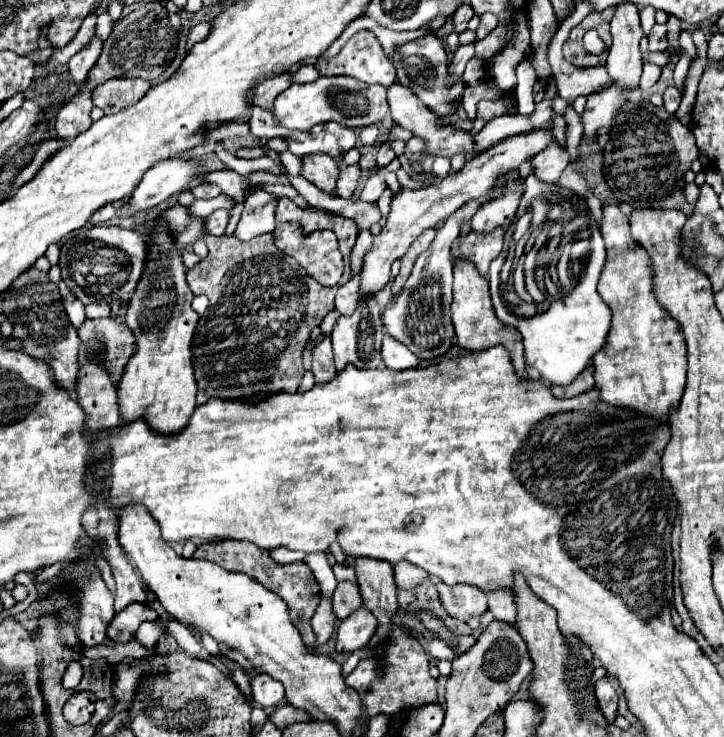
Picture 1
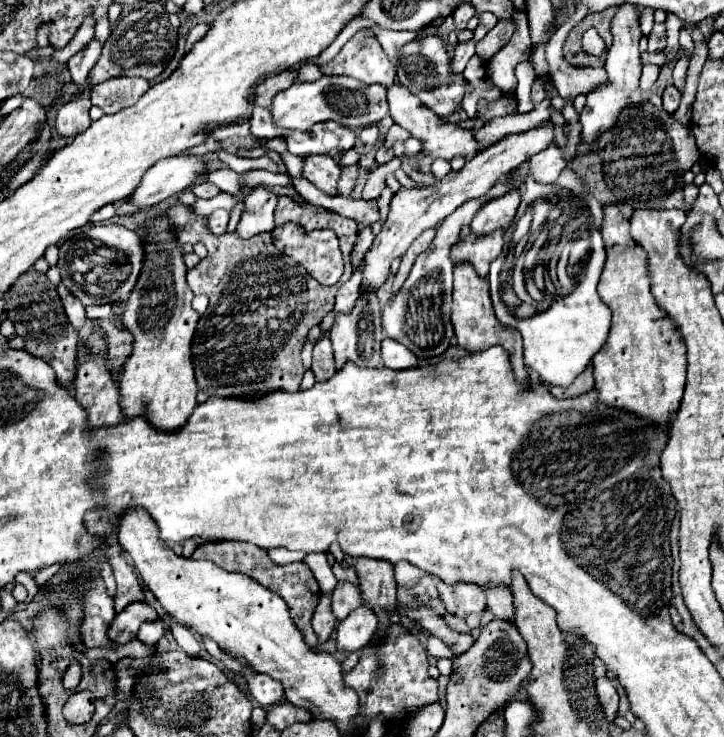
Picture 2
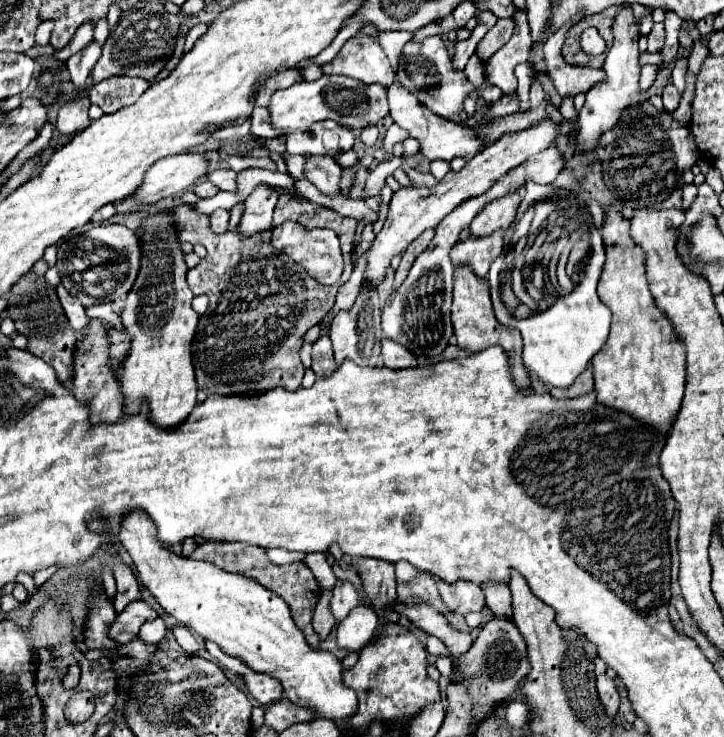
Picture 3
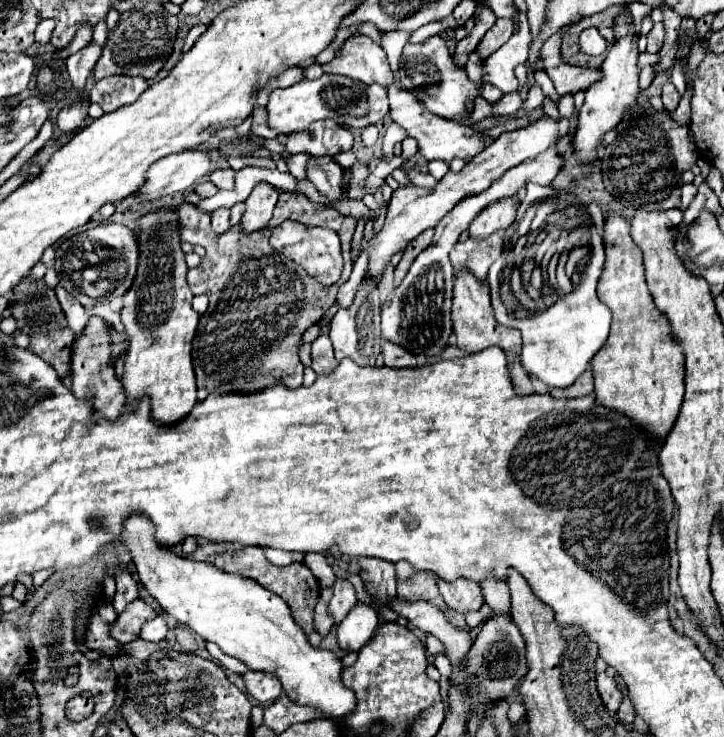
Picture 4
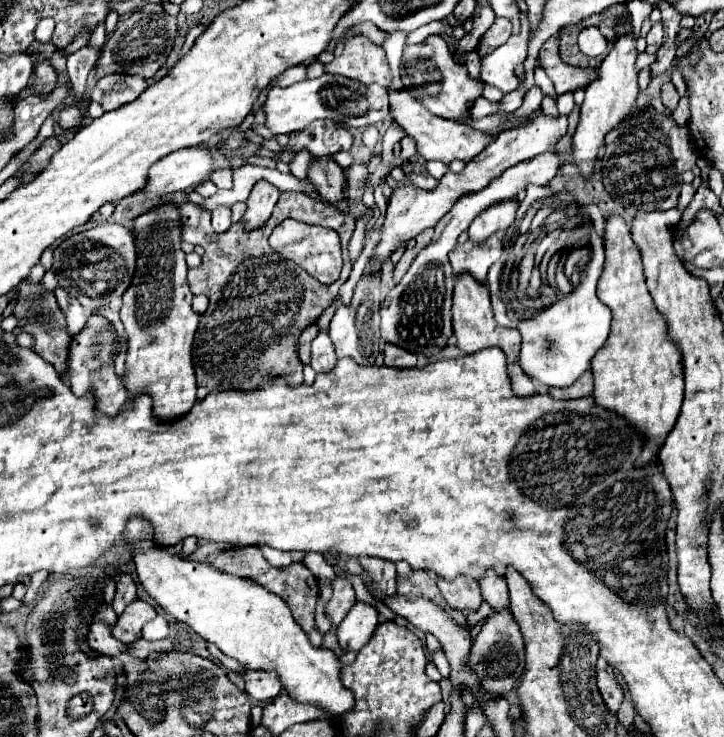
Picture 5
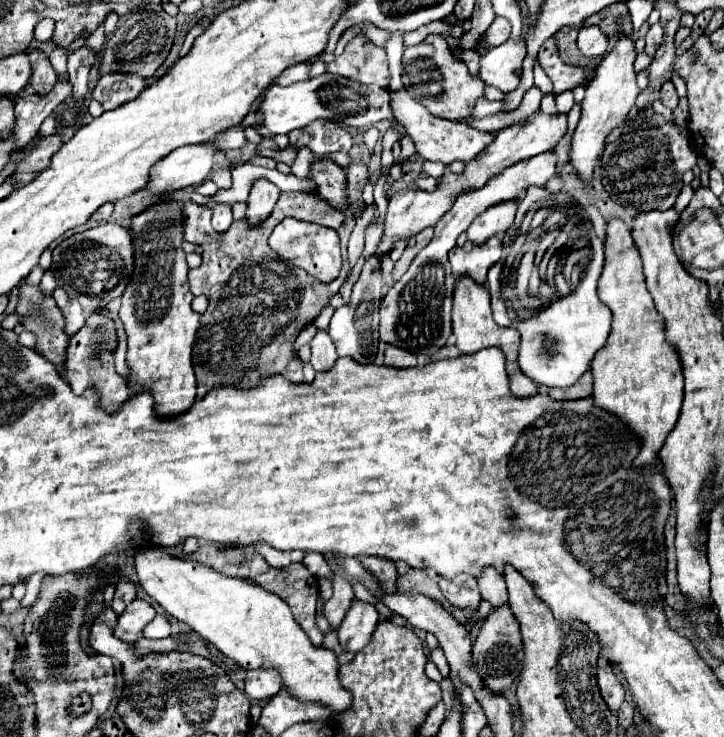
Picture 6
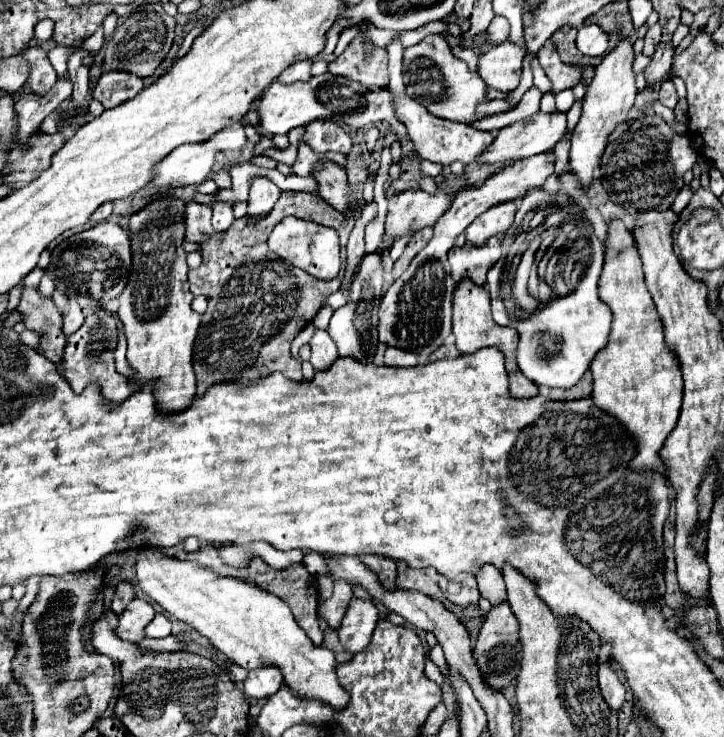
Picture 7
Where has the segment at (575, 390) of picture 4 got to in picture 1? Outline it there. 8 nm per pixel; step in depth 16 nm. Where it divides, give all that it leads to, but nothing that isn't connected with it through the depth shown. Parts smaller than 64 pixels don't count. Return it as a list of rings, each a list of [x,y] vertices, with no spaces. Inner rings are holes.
[[[588,364],[588,368],[570,384],[570,386],[566,386],[566,388],[552,388],[552,394],[556,396],[556,398],[574,398],[574,396],[578,396],[578,394],[584,394],[584,392],[588,392],[588,390],[592,390],[594,388],[594,378],[592,378],[592,364]]]

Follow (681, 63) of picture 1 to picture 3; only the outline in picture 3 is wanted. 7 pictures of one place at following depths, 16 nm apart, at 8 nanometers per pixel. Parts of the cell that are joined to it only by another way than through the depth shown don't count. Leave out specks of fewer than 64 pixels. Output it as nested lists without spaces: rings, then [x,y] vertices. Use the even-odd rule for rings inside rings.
[[[681,57],[675,62],[672,70],[672,83],[680,94],[683,94],[685,90],[687,66],[688,57]]]

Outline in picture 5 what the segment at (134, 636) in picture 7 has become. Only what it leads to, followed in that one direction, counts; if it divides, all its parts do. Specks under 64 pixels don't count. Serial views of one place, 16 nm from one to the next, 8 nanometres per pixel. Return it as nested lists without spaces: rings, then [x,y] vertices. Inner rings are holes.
[[[134,600],[126,606],[126,610],[118,616],[118,622],[116,622],[116,628],[112,630],[114,636],[120,640],[120,642],[136,642],[142,638],[142,626],[152,620],[157,615],[154,608],[150,608],[148,602],[144,600]],[[148,608],[148,618],[144,616]]]

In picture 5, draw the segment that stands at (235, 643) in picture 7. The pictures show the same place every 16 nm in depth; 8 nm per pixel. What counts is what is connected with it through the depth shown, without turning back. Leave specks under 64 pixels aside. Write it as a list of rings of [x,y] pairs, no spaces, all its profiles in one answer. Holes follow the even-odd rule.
[[[130,520],[126,536],[142,588],[174,620],[188,624],[198,636],[216,644],[222,654],[238,660],[246,670],[276,670],[282,686],[298,702],[322,706],[332,716],[340,716],[352,708],[354,696],[340,684],[338,670],[342,664],[336,654],[310,644],[306,632],[294,622],[288,604],[280,596],[266,592],[252,580],[228,576],[208,564],[178,558],[164,548],[156,548],[152,528],[146,520]]]

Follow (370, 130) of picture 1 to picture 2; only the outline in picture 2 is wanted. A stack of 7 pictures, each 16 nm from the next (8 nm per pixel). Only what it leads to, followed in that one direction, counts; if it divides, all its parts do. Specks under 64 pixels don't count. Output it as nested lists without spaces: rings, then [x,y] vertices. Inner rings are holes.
[[[371,125],[362,129],[360,140],[364,145],[373,146],[379,138],[379,130],[375,125]]]

